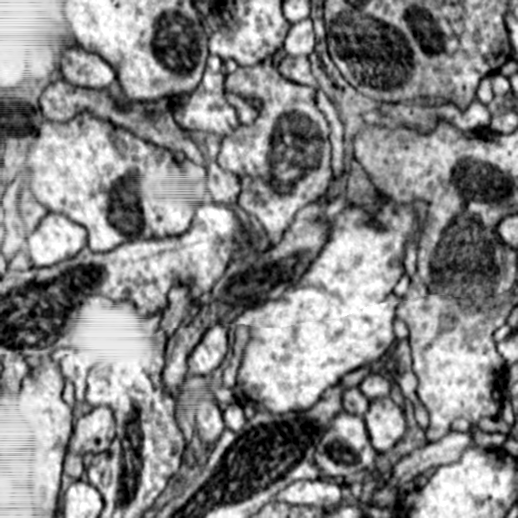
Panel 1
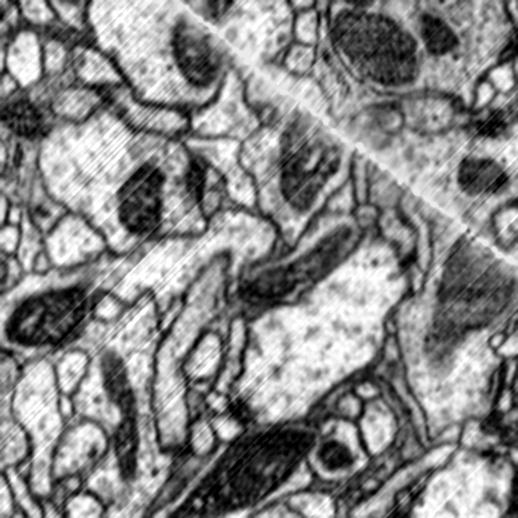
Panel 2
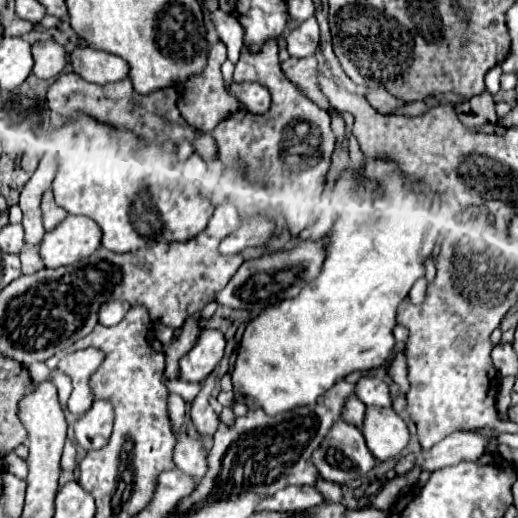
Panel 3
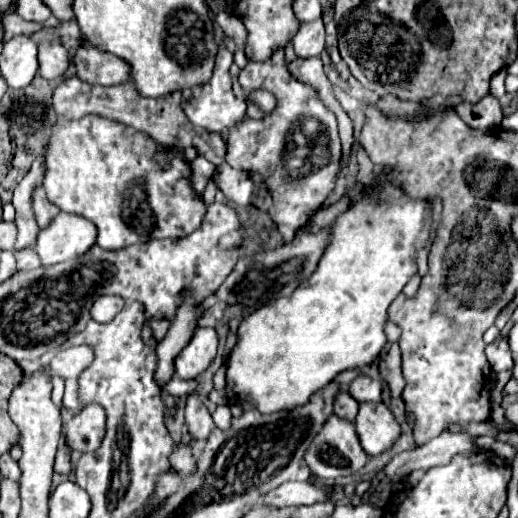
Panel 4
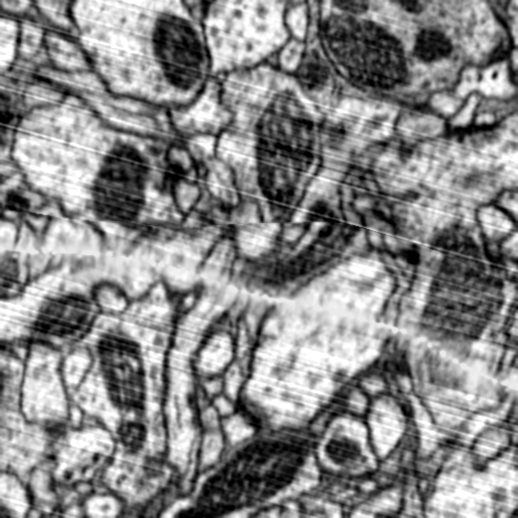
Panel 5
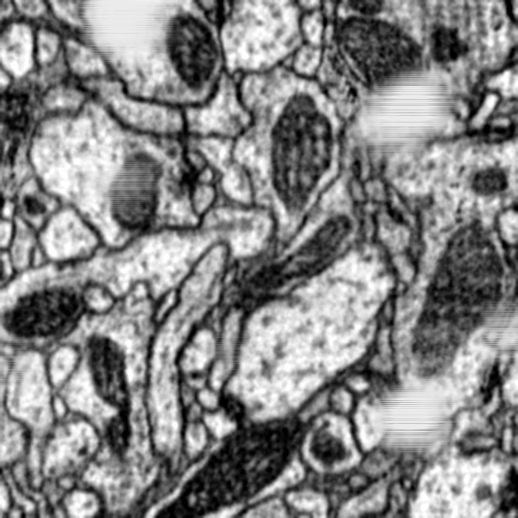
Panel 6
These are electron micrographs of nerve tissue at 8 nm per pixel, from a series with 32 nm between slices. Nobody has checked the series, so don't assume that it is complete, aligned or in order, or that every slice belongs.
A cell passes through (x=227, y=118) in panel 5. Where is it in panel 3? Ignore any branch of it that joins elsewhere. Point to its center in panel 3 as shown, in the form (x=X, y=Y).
(x=203, y=102)

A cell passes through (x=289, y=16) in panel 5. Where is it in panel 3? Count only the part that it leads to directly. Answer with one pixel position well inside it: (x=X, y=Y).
(x=303, y=42)

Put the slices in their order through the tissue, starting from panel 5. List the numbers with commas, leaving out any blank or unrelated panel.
5, 6, 2, 1, 4, 3

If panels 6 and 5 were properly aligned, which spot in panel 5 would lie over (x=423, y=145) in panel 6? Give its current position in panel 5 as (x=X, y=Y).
(x=407, y=142)

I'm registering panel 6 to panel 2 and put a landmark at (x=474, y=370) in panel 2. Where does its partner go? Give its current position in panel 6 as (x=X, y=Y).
(x=468, y=365)

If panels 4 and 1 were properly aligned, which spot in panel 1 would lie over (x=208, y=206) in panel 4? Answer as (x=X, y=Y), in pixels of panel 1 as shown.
(x=197, y=208)

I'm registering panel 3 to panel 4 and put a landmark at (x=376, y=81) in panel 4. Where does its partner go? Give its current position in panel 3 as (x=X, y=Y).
(x=370, y=79)

